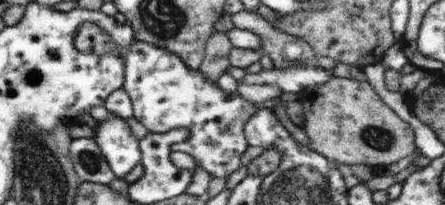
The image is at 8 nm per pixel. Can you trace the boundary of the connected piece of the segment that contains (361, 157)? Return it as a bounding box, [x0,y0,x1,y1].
[304,76,417,165]

